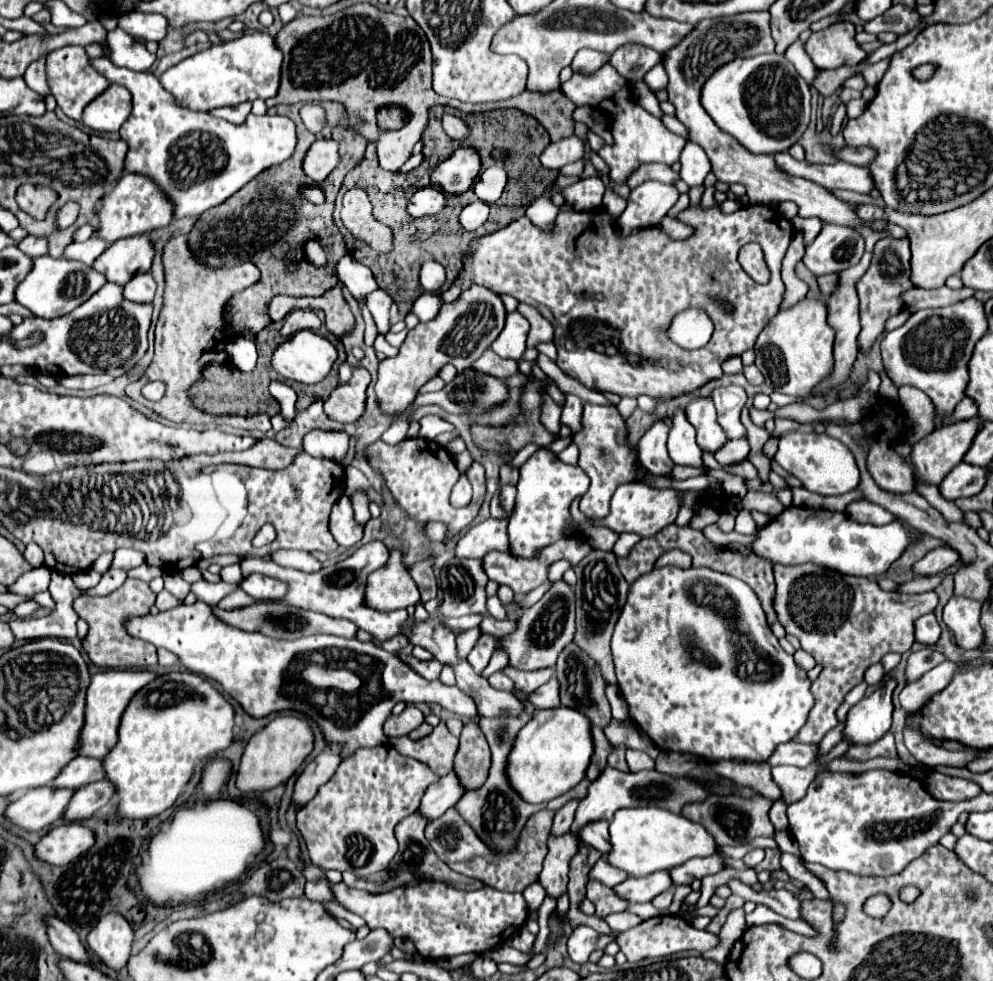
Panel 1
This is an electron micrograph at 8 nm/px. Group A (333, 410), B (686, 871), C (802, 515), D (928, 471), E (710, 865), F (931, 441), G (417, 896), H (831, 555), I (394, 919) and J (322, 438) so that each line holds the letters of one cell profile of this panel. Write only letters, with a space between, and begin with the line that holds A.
A
B E
C H
D F
G I
J

